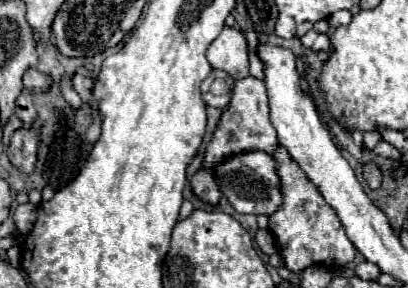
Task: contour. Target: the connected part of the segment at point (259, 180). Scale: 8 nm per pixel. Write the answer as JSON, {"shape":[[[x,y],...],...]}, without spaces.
{"shape":[[[249,150],[235,156],[229,156],[225,162],[217,164],[213,168],[215,180],[219,184],[221,194],[231,202],[231,206],[237,212],[245,214],[273,214],[277,208],[281,208],[281,182],[275,170],[275,162],[271,154],[261,150]]]}

